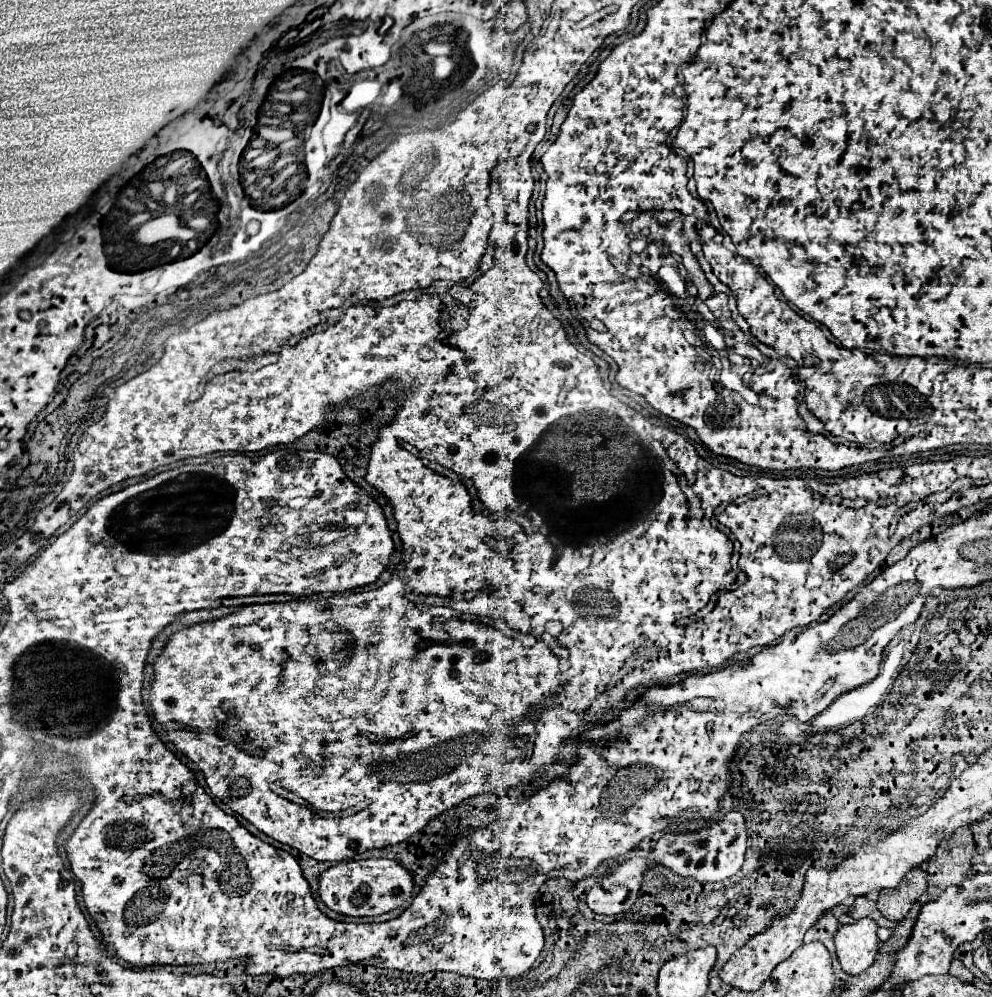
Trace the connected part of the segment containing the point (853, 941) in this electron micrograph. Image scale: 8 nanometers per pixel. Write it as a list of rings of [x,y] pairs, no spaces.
[[[871,918],[839,926],[835,934],[835,948],[841,968],[847,974],[859,976],[875,962],[875,956],[881,946],[881,940],[877,938],[877,928],[879,926]]]

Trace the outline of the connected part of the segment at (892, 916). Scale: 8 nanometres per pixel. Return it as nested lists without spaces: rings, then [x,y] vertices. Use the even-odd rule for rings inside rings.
[[[911,870],[907,878],[895,890],[881,890],[877,898],[877,908],[887,920],[901,922],[913,908],[917,898],[927,890],[929,874],[925,870]]]

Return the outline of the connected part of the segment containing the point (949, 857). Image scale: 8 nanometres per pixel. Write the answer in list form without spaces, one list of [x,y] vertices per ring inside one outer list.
[[[959,830],[955,838],[949,838],[939,846],[935,856],[931,858],[927,872],[931,876],[945,876],[945,886],[959,884],[967,878],[971,870],[971,858],[975,854],[975,840],[971,830]]]

